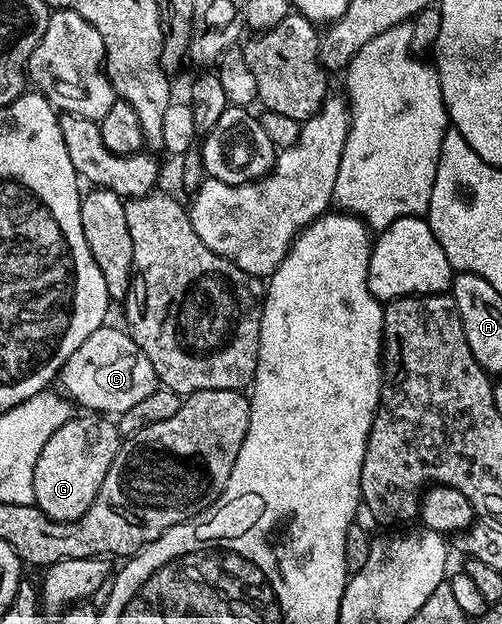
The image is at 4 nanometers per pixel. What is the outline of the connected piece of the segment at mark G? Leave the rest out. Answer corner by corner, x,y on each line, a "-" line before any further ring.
103,414
72,415
71,420
41,446
41,454
37,454
37,466
33,466
35,507
57,522
81,518
81,514
93,506
93,498
97,498
97,490
101,490
101,482
105,482
105,474
109,474
109,466
113,466
113,458
117,458
120,443
119,425
114,419

